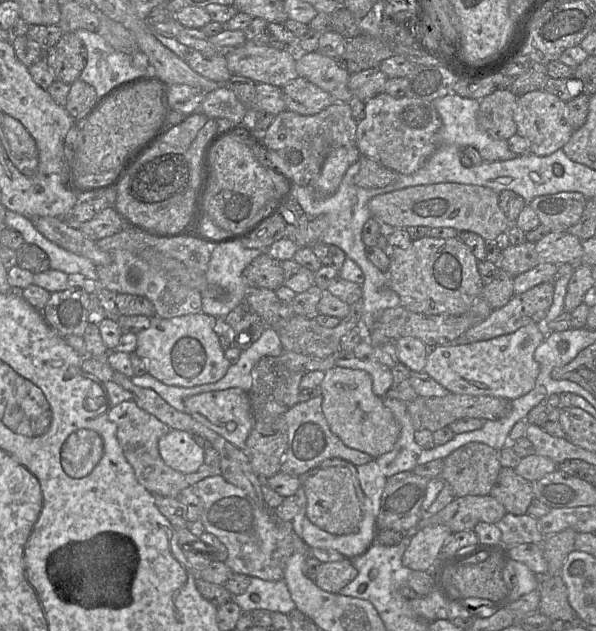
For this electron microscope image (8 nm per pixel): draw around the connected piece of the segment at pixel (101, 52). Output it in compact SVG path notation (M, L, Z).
M80 29L75 32L85 45L87 61L80 79L90 84L101 98L120 85L147 73L132 64L131 56L115 50L98 33Z

